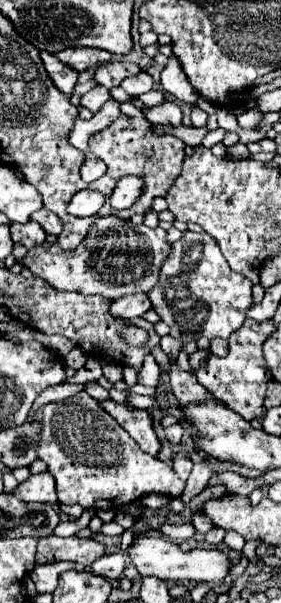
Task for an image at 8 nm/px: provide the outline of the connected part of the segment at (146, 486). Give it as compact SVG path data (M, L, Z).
M85 391L67 401L47 403L41 425L37 459L47 463L47 471L55 477L59 503L115 509L115 503L121 507L153 493L181 497L185 489L185 481L175 475L171 465L143 453L131 435Z

